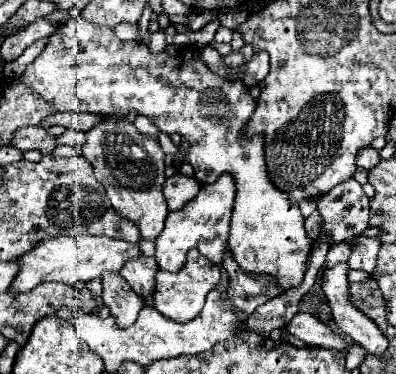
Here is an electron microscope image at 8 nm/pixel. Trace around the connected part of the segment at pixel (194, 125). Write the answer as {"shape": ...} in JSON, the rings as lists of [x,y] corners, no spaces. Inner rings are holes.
{"shape":[[[72,18],[72,22],[66,22],[62,26],[62,34],[58,26],[58,30],[50,36],[44,52],[26,68],[20,80],[34,88],[48,102],[52,102],[60,112],[90,112],[122,118],[134,110],[150,118],[160,128],[160,132],[178,132],[182,140],[190,144],[184,160],[192,164],[194,176],[200,182],[216,182],[222,172],[232,174],[236,180],[238,196],[231,217],[228,246],[240,268],[252,274],[274,274],[282,288],[292,288],[302,282],[306,260],[312,252],[312,242],[304,232],[304,216],[298,204],[290,204],[286,192],[270,184],[262,136],[252,136],[252,140],[246,140],[246,136],[242,136],[242,128],[246,128],[246,124],[250,122],[250,114],[254,114],[256,100],[238,76],[214,74],[200,60],[200,52],[192,50],[192,46],[182,48],[176,54],[168,54],[166,50],[154,54],[146,44],[118,40],[114,30],[106,26],[98,26],[84,18]]]}

